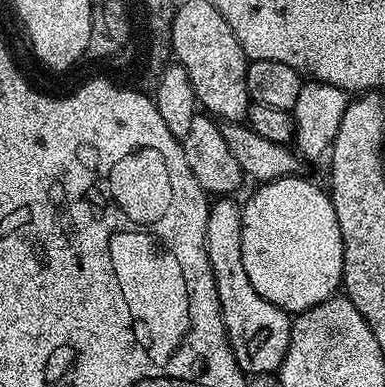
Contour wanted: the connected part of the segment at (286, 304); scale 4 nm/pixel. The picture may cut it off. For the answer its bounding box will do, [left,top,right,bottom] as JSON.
[241,176,343,316]

